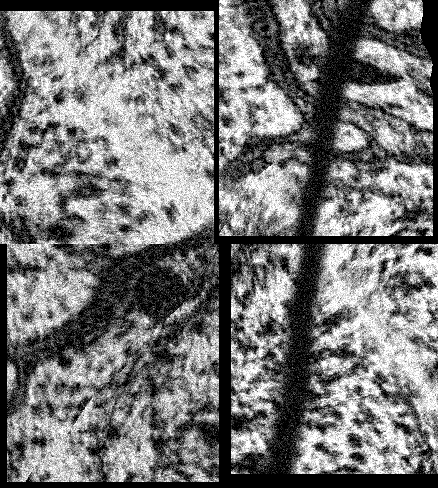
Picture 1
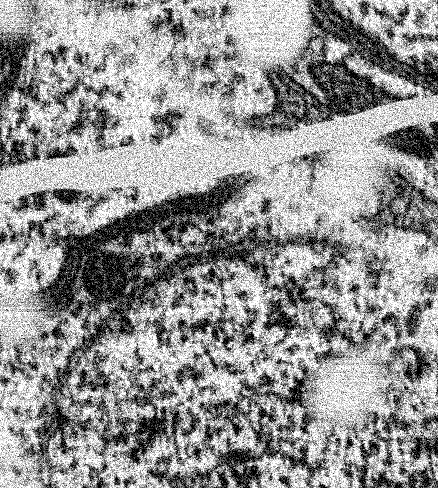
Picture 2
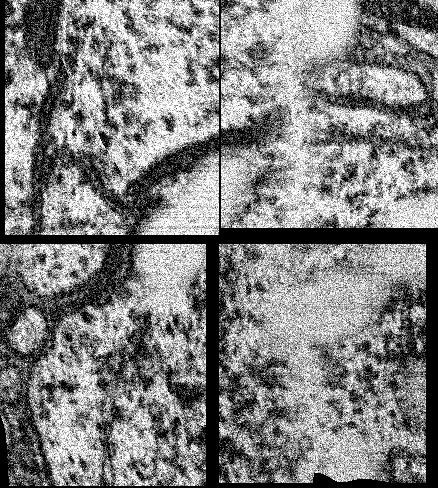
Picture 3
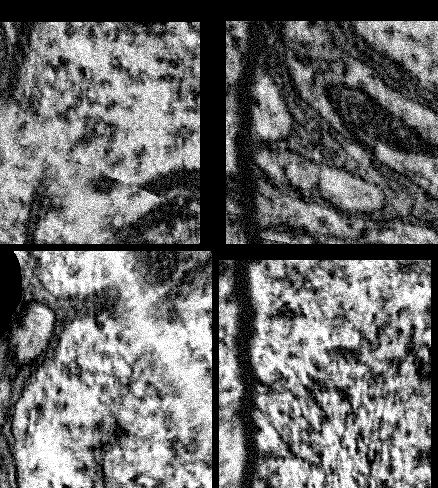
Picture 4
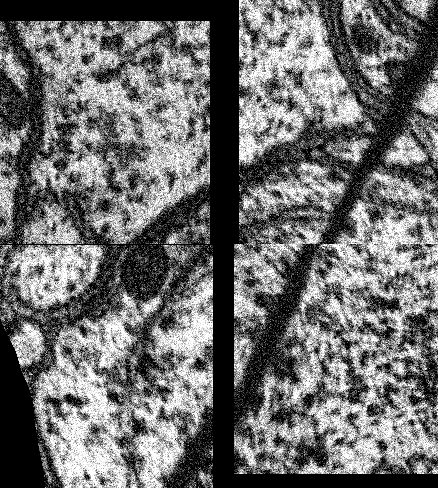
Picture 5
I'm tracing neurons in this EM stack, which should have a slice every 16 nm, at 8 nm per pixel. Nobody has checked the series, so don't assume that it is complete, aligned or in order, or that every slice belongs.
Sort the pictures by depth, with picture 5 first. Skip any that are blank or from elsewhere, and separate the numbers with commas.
5, 3, 1, 4, 2

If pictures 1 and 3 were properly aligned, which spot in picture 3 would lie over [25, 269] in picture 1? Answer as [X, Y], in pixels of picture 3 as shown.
[75, 225]

